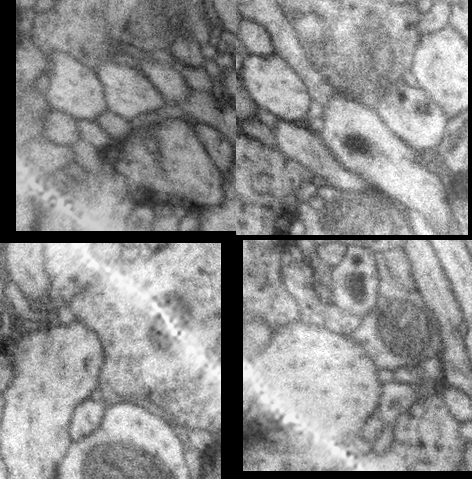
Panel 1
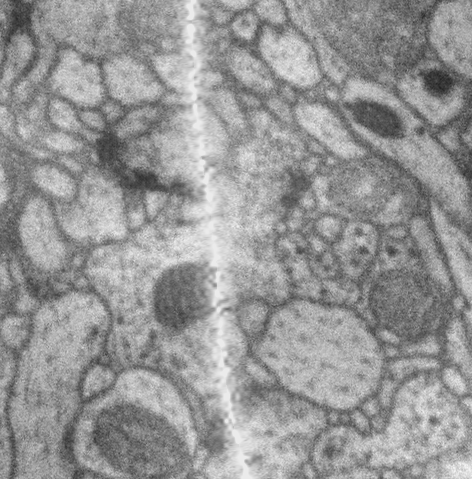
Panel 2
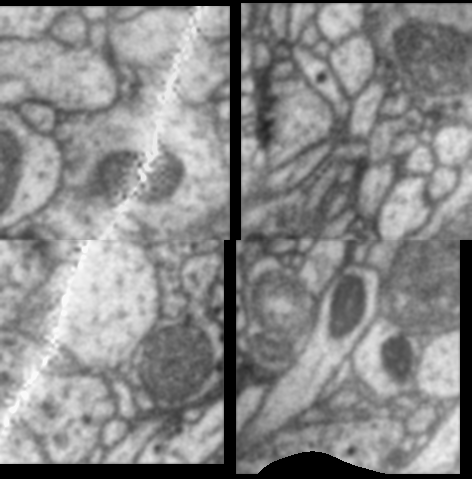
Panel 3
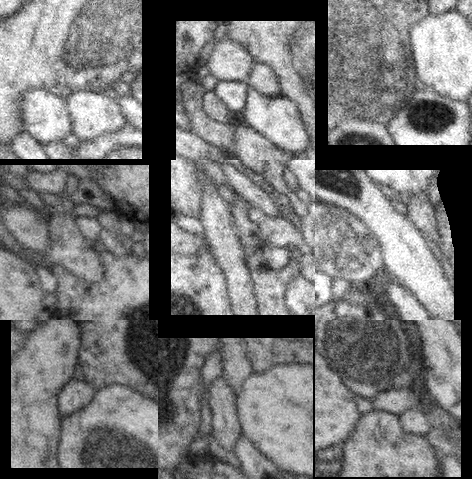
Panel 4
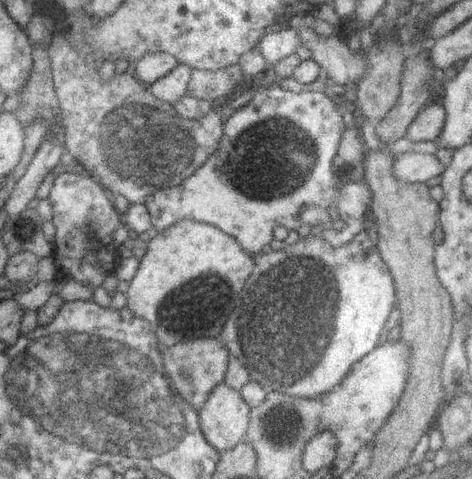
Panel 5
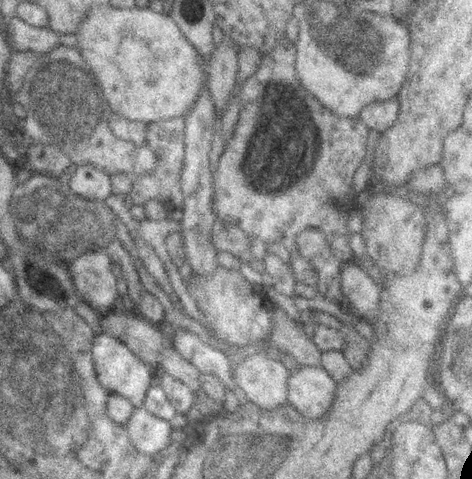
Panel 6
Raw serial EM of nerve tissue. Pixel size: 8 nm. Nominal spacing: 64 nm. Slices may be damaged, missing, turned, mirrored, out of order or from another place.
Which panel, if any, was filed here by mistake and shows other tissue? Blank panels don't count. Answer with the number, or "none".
5

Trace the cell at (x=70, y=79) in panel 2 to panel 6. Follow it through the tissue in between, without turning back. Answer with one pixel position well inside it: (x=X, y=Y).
(x=307, y=389)

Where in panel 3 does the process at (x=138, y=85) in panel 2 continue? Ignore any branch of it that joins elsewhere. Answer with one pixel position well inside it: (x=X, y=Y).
(x=354, y=63)

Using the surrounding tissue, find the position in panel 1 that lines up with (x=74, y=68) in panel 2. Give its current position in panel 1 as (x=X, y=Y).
(x=79, y=84)

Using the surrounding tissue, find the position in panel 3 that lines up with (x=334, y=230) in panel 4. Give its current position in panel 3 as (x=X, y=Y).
(x=293, y=322)

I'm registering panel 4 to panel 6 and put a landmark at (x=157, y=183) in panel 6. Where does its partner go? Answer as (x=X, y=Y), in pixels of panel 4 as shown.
(x=279, y=284)

